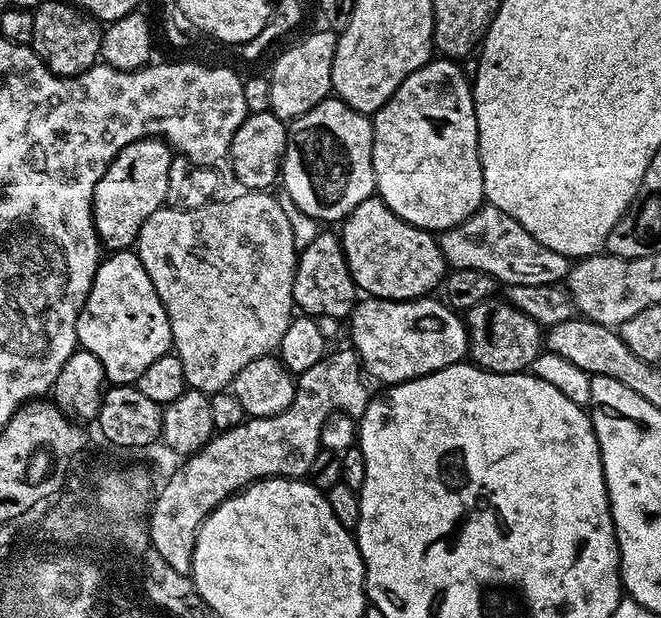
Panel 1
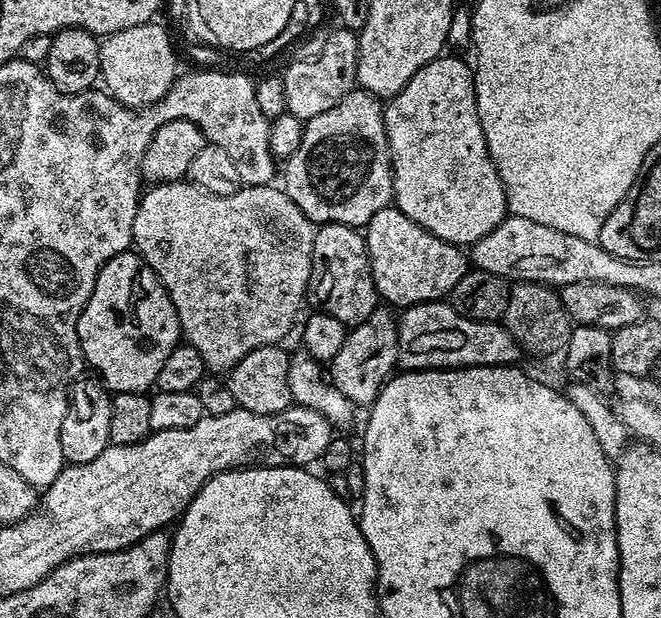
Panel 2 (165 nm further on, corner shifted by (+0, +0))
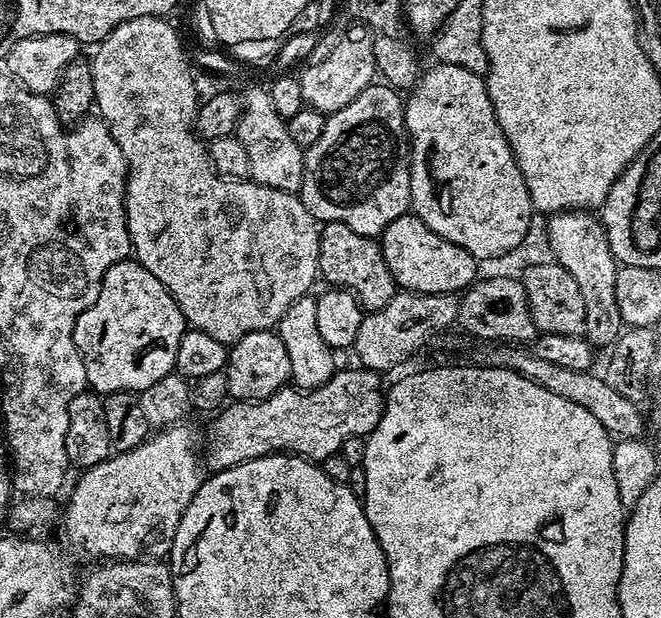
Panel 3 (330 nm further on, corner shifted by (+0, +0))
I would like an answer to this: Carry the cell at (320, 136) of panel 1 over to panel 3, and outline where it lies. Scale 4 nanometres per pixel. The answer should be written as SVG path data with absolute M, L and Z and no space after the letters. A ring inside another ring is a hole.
M373 82L358 94L358 98L354 98L354 102L350 102L350 106L342 106L342 110L325 119L322 138L304 153L304 184L298 195L317 221L342 222L358 234L378 238L394 218L409 215L412 207L411 178L412 150L404 117L404 100L397 89L383 82Z

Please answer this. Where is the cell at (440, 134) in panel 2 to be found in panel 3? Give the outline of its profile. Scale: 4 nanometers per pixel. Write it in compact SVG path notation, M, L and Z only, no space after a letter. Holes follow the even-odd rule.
M439 62L433 63L433 65L429 72L427 69L421 75L419 83L407 93L404 100L404 117L406 118L412 150L411 211L419 220L426 222L426 226L430 226L430 230L434 230L434 234L446 238L446 242L454 242L454 246L462 246L462 250L466 250L477 262L496 260L499 256L504 256L507 252L514 251L528 236L528 227L532 224L532 216L534 217L530 190L526 188L526 178L522 178L522 170L510 150L510 142L506 138L506 134L502 134L502 126L498 126L498 118L494 114L494 106L490 102L485 77L479 72L462 70L462 66L450 66Z

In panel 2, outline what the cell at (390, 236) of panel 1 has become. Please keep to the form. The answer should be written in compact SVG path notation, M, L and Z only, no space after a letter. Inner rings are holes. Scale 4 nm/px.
M398 207L378 210L363 233L376 295L385 305L403 310L411 308L413 304L443 301L451 297L454 286L458 286L460 279L470 271L469 257L461 245L451 244L430 234L406 218Z

